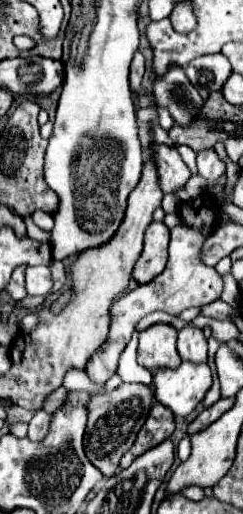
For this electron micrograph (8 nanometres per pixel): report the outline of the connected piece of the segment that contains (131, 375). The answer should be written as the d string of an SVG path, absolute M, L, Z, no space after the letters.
M134 332L130 344L126 346L124 354L120 356L120 364L118 364L118 374L124 382L142 382L146 386L152 386L152 372L142 368L136 362L136 346L138 346L138 332Z

